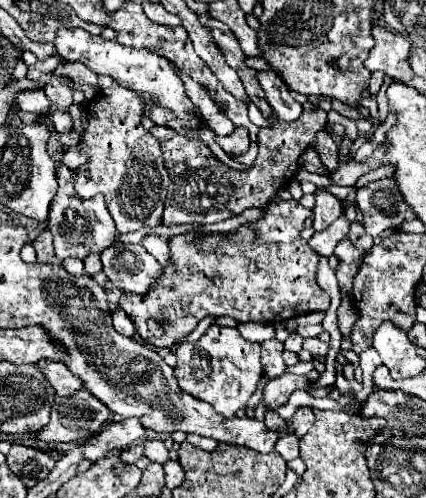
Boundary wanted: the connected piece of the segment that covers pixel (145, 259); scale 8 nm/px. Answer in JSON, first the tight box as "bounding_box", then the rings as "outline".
{"bounding_box":[101,242,163,294],"outline":[[[123,242],[113,244],[111,248],[105,248],[105,252],[101,254],[101,264],[109,282],[113,282],[117,288],[125,292],[135,292],[135,294],[145,294],[153,286],[155,278],[163,276],[161,264],[141,244],[123,244]]]}

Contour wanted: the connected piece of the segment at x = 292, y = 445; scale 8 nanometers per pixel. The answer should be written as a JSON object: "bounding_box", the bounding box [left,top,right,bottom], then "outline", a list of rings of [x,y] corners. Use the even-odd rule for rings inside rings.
{"bounding_box":[275,434,299,462],"outline":[[[281,434],[281,438],[279,438],[279,442],[275,444],[275,450],[283,456],[283,460],[285,462],[289,462],[289,460],[293,460],[293,458],[297,458],[299,456],[299,440],[295,438],[295,434]]]}

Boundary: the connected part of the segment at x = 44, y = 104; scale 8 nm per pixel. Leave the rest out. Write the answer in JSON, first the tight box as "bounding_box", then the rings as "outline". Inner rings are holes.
{"bounding_box":[15,88,51,112],"outline":[[[31,88],[31,90],[23,90],[17,94],[15,104],[19,110],[27,110],[27,112],[47,112],[51,102],[47,98],[47,94],[41,88]]]}

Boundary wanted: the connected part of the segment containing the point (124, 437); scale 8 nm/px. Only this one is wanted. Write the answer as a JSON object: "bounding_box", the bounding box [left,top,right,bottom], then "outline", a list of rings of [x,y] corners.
{"bounding_box":[83,418,145,460],"outline":[[[127,418],[121,422],[111,422],[103,428],[103,432],[95,434],[91,440],[83,444],[83,458],[85,460],[99,460],[111,450],[121,450],[145,436],[145,428],[139,424],[139,420]]]}

